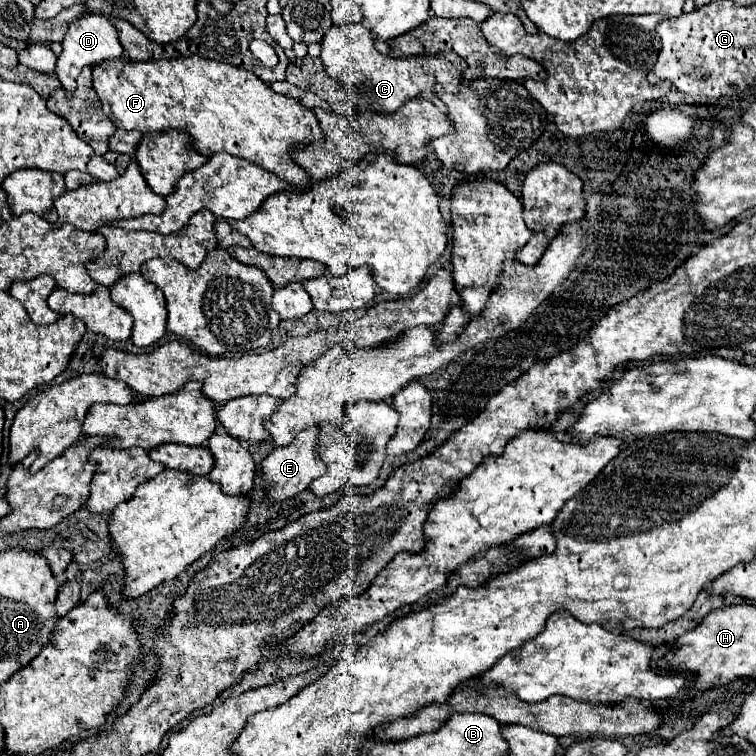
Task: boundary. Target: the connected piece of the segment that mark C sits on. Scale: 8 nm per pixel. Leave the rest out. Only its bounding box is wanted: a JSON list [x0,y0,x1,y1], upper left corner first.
[320,24,466,112]

